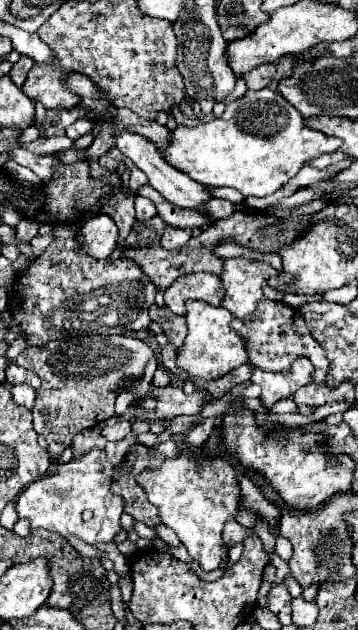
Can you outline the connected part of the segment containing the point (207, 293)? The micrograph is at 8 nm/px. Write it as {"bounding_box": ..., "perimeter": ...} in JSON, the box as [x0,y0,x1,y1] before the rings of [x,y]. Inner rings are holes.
{"bounding_box":[165,272,221,316],"perimeter":[[[193,272],[177,278],[165,290],[165,306],[177,316],[185,316],[187,300],[203,300],[207,304],[221,304],[221,280],[213,272]]]}

